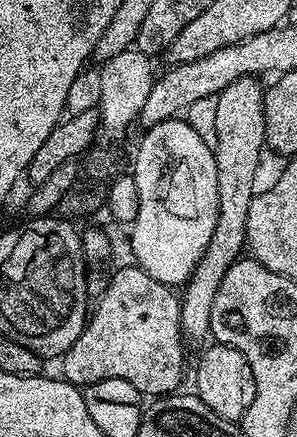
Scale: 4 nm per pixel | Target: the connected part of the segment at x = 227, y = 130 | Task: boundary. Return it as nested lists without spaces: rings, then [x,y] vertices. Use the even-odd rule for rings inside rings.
[[[252,76],[239,77],[237,80],[231,82],[229,86],[223,89],[222,92],[216,95],[217,105],[215,106],[215,142],[217,145],[212,148],[213,157],[215,158],[215,170],[217,171],[217,181],[219,182],[219,214],[215,222],[215,234],[211,234],[211,242],[207,246],[207,250],[203,254],[203,258],[199,258],[199,262],[195,266],[195,270],[190,274],[188,280],[183,285],[183,291],[180,293],[179,299],[181,301],[181,335],[186,341],[201,340],[204,336],[210,335],[209,327],[211,326],[211,306],[215,303],[215,294],[219,294],[219,282],[223,282],[223,274],[227,274],[227,270],[233,263],[242,255],[243,249],[246,247],[245,243],[245,227],[247,226],[247,210],[251,210],[251,202],[255,195],[255,187],[253,188],[253,179],[257,176],[257,167],[261,164],[261,148],[266,147],[265,143],[265,94],[262,85],[257,85],[258,82]]]

